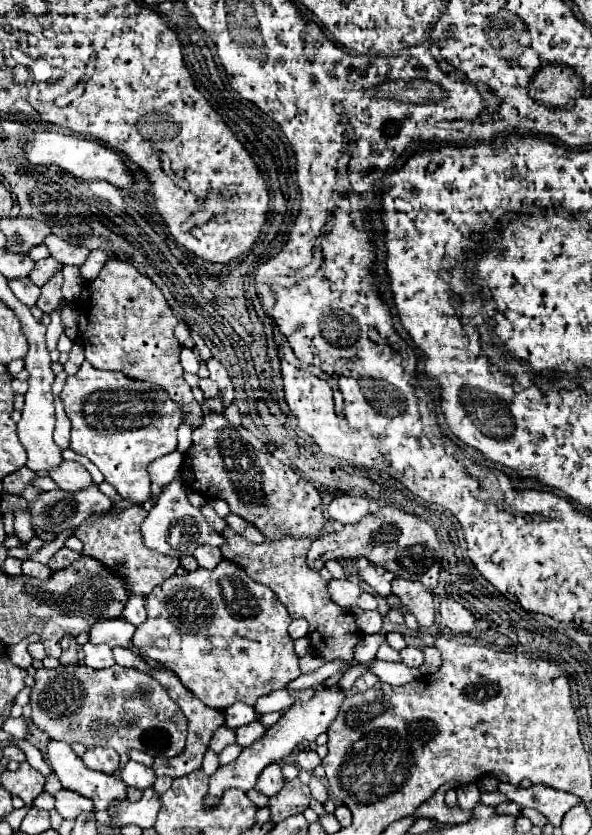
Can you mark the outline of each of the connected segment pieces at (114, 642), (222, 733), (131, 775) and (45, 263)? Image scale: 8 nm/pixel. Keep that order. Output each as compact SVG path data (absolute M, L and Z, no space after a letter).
M122 618L116 620L104 620L100 624L94 624L90 628L90 642L92 644L108 644L110 648L116 646L124 646L124 648L134 648L132 646L132 634L134 634L134 626L128 624Z
M220 726L218 732L214 734L212 742L210 742L210 750L214 750L216 754L220 754L228 744L234 744L234 742L236 742L234 730L230 730L230 728L226 728L226 726Z
M128 760L122 770L122 780L128 784L128 786L134 786L134 788L140 788L140 790L146 790L146 788L152 788L154 782L156 782L156 774L152 768L148 766L142 766L138 762L132 762Z
M52 256L46 258L46 260L40 260L36 262L32 274L30 274L30 280L36 284L36 286L44 286L58 270L62 270L62 264L56 262Z

